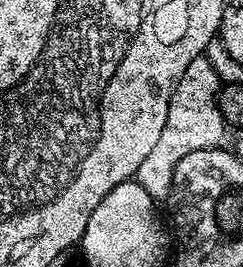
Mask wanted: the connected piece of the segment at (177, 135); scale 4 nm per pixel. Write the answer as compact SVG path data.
M207 55L195 57L182 74L178 87L170 98L170 107L166 116L165 127L154 144L153 151L138 166L135 181L142 184L146 192L158 202L167 199L173 184L174 168L190 152L217 149L223 142L226 127L221 110L217 106L222 79Z

